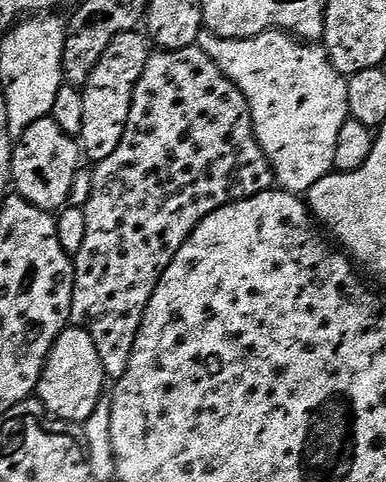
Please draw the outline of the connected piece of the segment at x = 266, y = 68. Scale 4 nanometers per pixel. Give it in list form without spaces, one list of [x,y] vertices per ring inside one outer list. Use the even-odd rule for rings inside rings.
[[[269,30],[239,40],[227,40],[226,37],[205,31],[198,45],[222,70],[222,74],[226,74],[226,78],[230,78],[230,82],[234,82],[234,86],[242,90],[250,106],[256,141],[272,163],[275,183],[283,191],[307,194],[314,186],[314,182],[318,182],[333,171],[338,134],[342,134],[345,124],[350,120],[348,80],[332,65],[323,47],[312,42],[301,42],[295,35],[284,30]]]

